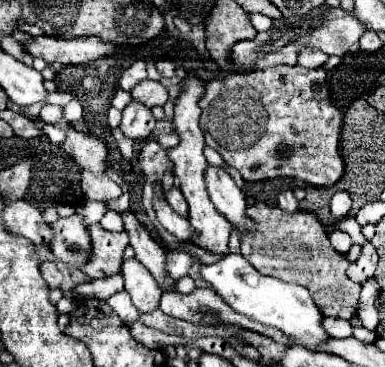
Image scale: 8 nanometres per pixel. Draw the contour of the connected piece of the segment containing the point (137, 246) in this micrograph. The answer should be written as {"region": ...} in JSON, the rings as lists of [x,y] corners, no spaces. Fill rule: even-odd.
{"region":[[[127,212],[123,214],[125,230],[131,236],[131,246],[135,250],[135,258],[151,272],[163,292],[175,292],[175,280],[165,270],[165,252],[163,248],[149,236],[149,232],[137,222],[137,218]]]}

